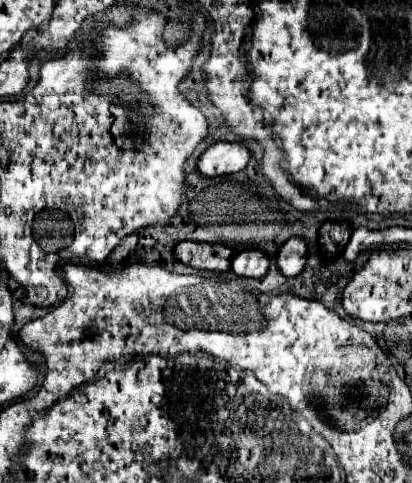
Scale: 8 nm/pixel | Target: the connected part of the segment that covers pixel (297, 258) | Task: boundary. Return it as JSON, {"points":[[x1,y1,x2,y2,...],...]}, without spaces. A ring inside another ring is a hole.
{"points":[[289,239,281,245,281,249,277,251,277,267,285,277,295,277,301,273,303,265,305,265,305,257,307,255,307,245,303,239]]}

